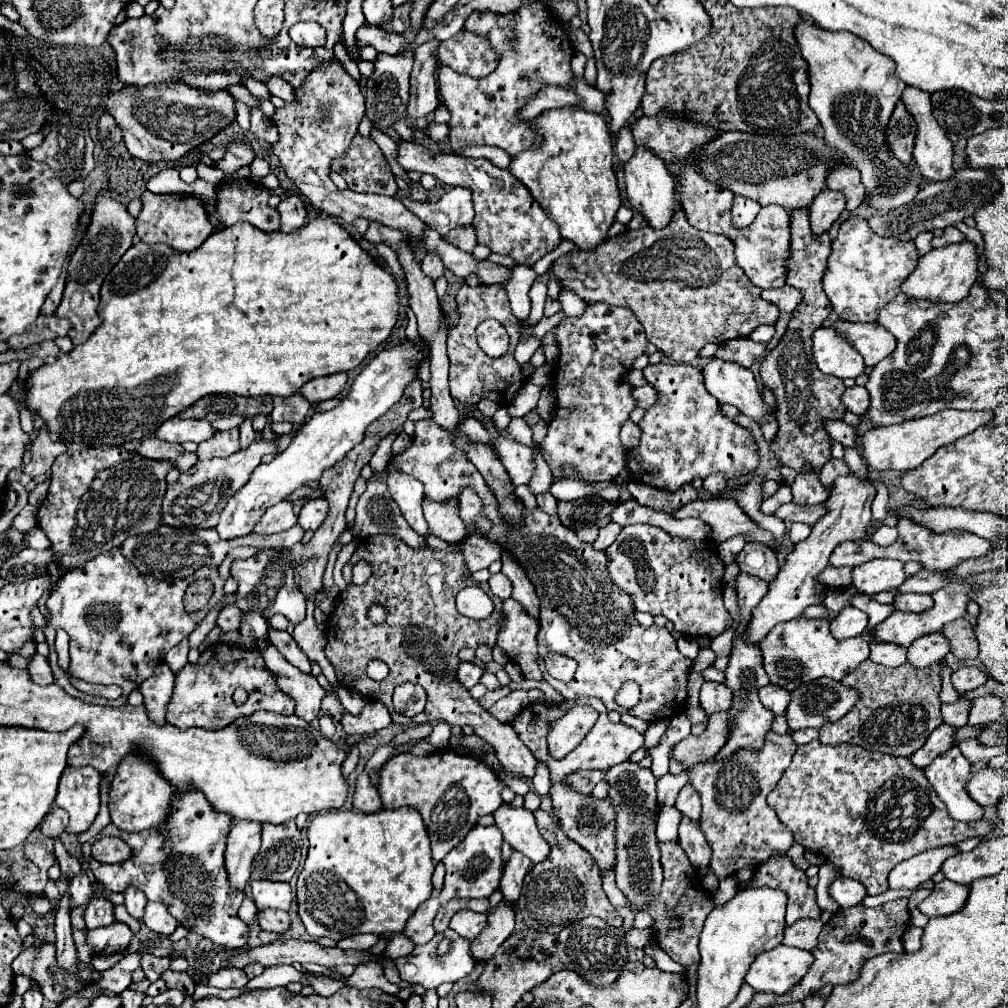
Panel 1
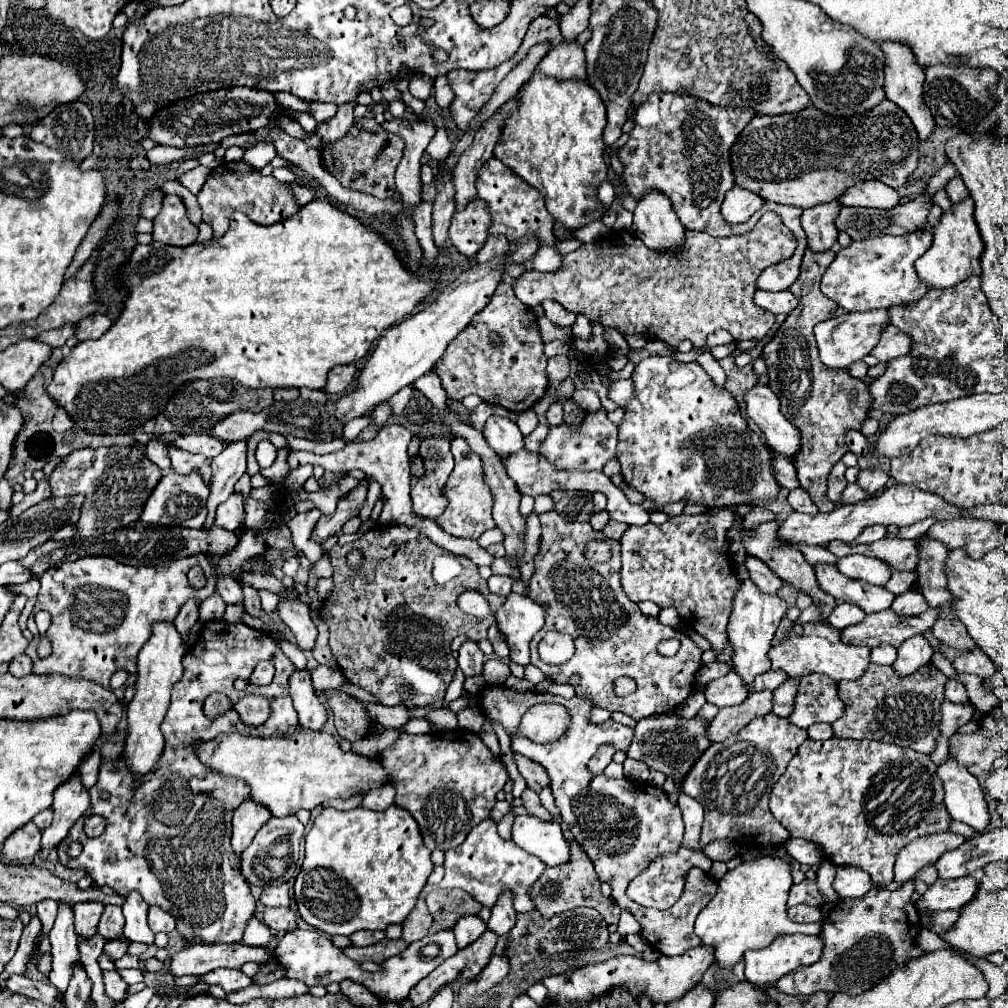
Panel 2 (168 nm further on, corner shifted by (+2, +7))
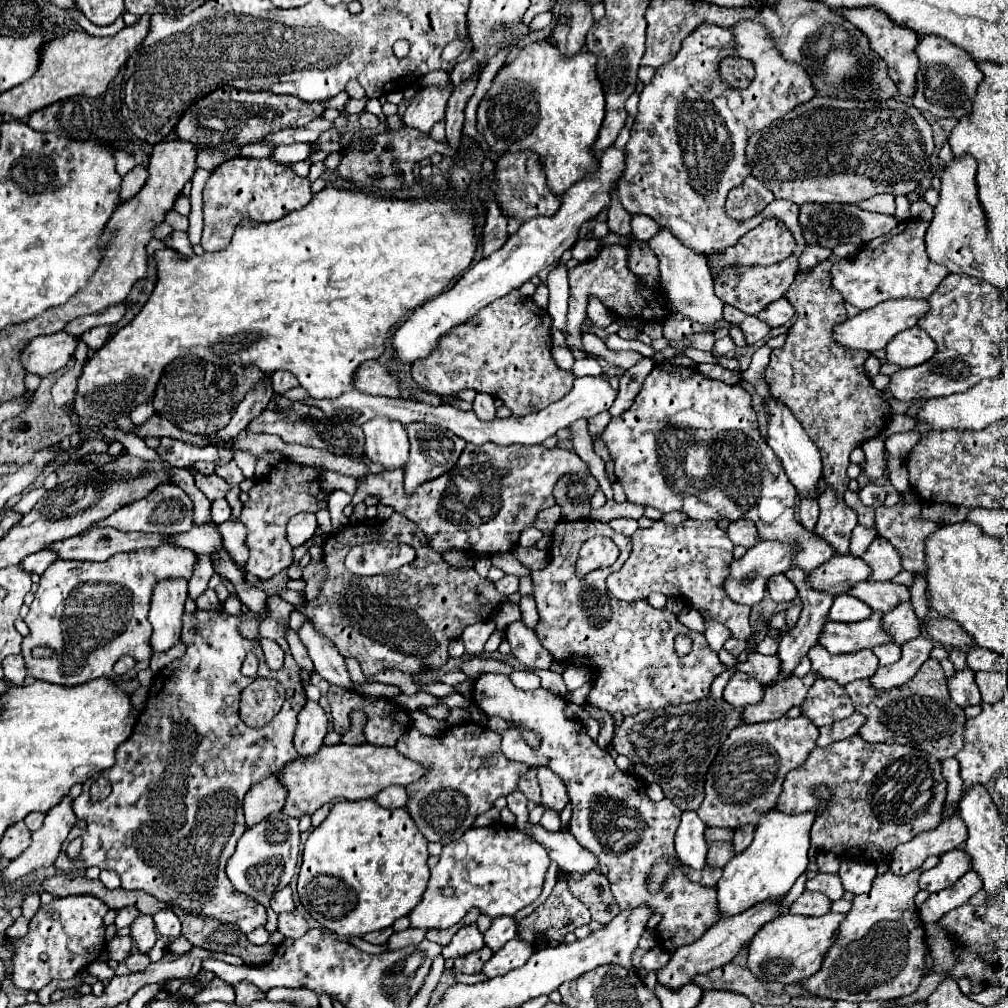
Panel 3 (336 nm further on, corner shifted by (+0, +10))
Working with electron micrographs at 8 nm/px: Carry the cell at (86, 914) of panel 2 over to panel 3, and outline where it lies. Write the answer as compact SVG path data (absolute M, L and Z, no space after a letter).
M77 895L77 897L61 897L61 899L55 899L53 903L49 903L49 905L41 905L41 909L37 911L37 915L29 921L29 933L27 933L27 937L23 937L23 939L19 939L19 941L13 941L13 939L9 939L13 945L15 945L15 957L13 957L13 983L19 987L19 989L33 989L33 991L39 991L41 987L45 987L51 979L71 979L77 971L81 971L81 969L85 969L85 965L89 965L89 963L93 963L97 957L99 957L99 953L103 951L103 947L105 947L105 929L103 929L103 917L105 917L105 913L109 911L109 907L101 901L101 899L97 899L97 897L91 897L91 895Z

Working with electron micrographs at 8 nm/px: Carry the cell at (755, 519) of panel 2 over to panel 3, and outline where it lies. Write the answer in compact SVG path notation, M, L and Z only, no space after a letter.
M733 521L727 533L735 545L743 545L747 549L761 541L761 537L757 537L757 525L753 525L753 521Z

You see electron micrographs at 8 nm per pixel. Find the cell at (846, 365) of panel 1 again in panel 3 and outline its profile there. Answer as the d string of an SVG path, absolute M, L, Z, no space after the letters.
M895 299L895 301L883 301L881 305L875 305L873 309L865 309L857 313L855 317L847 317L833 329L833 339L845 347L845 349L863 349L863 351L879 351L883 349L897 333L915 327L917 319L923 317L929 311L927 301L917 299Z

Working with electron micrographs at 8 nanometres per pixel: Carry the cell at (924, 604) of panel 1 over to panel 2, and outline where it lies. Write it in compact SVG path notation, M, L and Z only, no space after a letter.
M915 590L899 594L899 596L893 600L893 604L891 604L891 610L893 610L895 614L899 614L899 616L905 616L905 618L907 618L907 616L919 616L919 614L923 614L927 608L929 608L927 602L925 602L923 596L919 596L919 592L915 592Z

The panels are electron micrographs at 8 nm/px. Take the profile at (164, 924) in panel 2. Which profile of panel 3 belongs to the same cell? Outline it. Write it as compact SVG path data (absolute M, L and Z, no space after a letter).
M161 909L157 915L153 915L153 919L155 919L155 927L159 935L169 939L175 939L181 935L181 921L171 909Z

